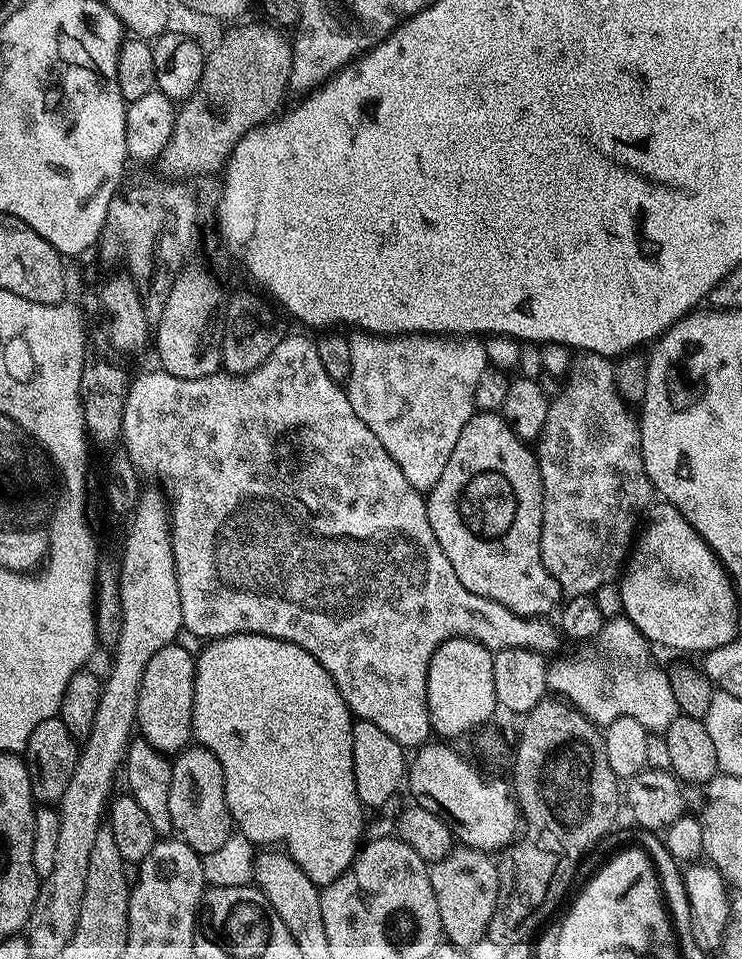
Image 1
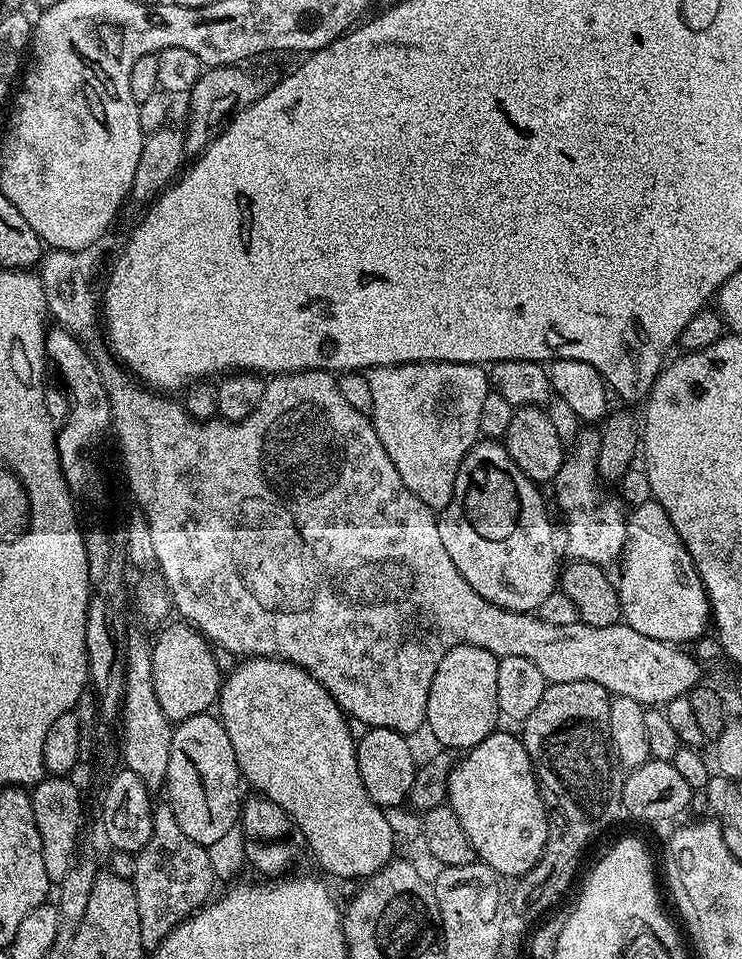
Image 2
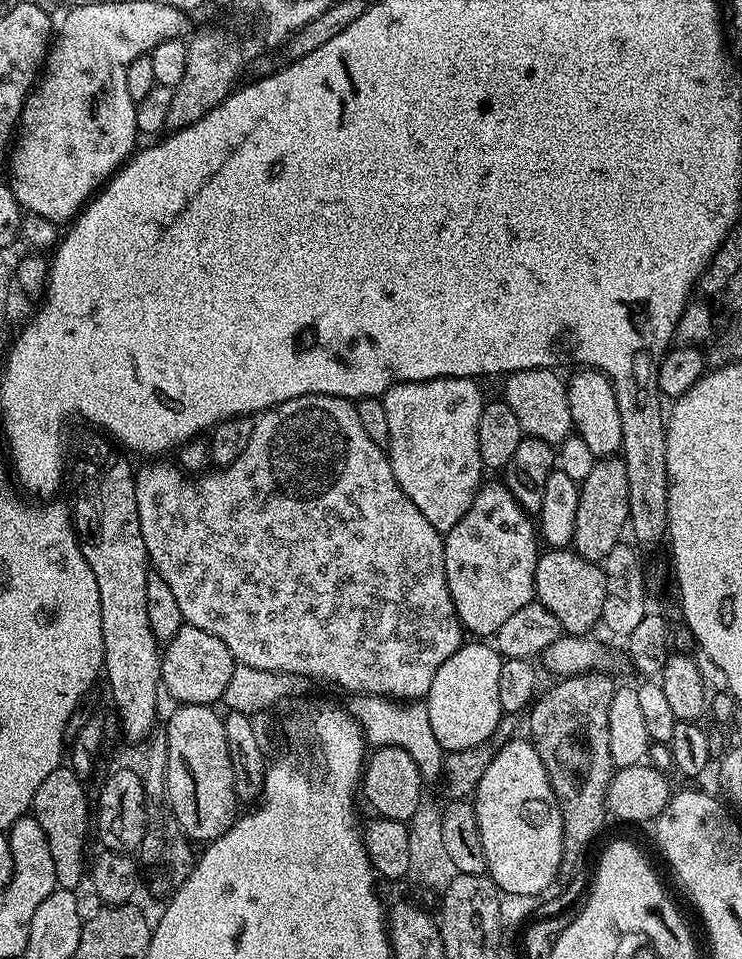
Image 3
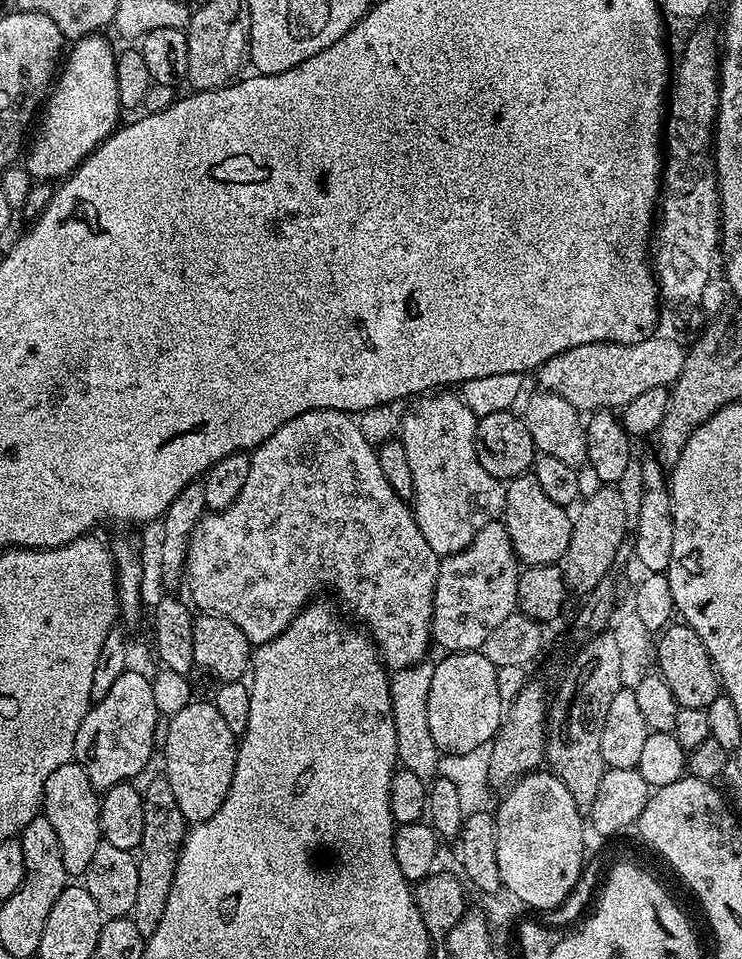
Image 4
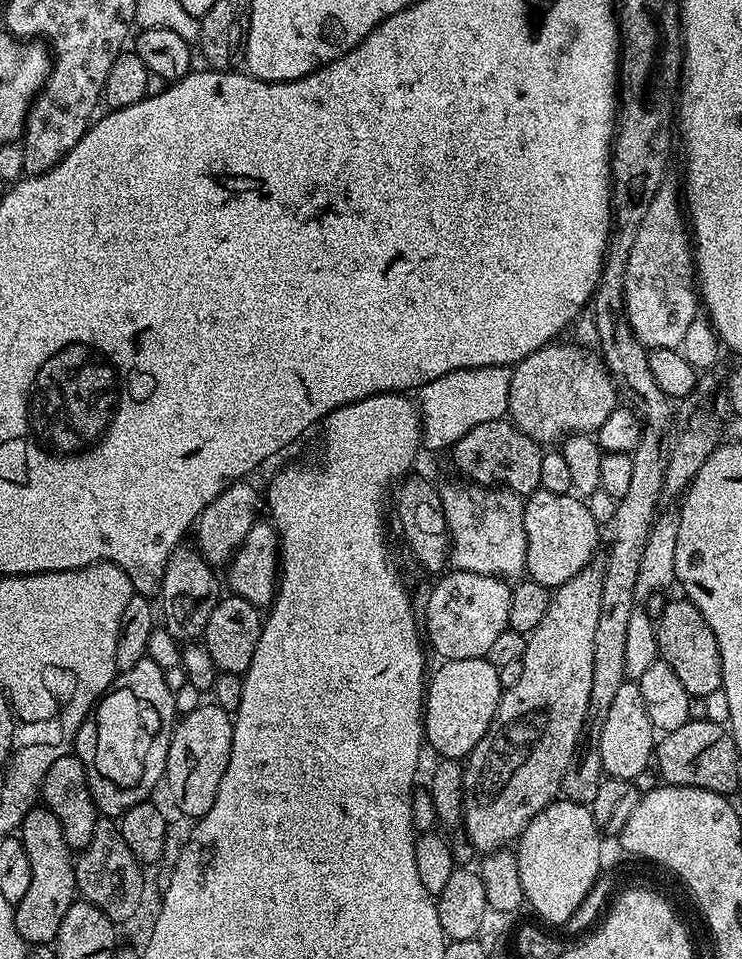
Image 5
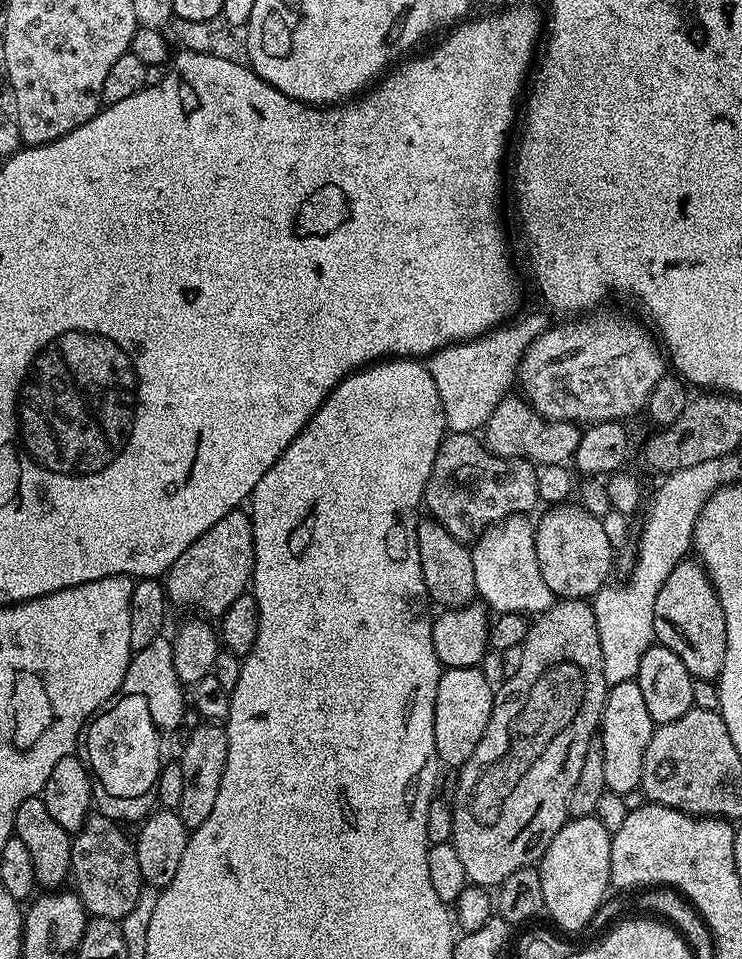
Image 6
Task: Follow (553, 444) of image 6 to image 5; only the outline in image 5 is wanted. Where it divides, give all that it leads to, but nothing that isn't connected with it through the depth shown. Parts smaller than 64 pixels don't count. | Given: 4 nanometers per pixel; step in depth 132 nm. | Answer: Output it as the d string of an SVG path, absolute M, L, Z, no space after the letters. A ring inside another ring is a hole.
M560 343L545 344L543 348L534 350L534 354L519 360L511 369L507 415L516 428L522 430L522 434L540 441L544 446L551 445L548 444L551 440L560 442L575 433L595 434L618 407L618 385L603 359L595 351L587 352L576 344Z

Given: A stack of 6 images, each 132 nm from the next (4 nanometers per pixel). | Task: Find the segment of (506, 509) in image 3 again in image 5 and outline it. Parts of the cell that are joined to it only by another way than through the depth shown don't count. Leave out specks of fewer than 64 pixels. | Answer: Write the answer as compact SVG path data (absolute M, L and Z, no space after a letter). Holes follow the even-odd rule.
M448 570L437 579L428 601L422 604L426 614L426 640L441 661L487 657L498 634L509 631L509 581L499 576Z

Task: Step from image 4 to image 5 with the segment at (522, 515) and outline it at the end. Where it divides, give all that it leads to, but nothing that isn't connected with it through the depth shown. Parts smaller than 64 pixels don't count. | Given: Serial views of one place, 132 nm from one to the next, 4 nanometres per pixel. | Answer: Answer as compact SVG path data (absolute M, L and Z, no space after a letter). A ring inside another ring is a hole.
M542 487L524 500L524 525L526 526L526 576L543 588L555 590L562 582L570 582L583 568L593 563L596 547L600 544L601 525L594 522L587 503L579 495L551 493Z

